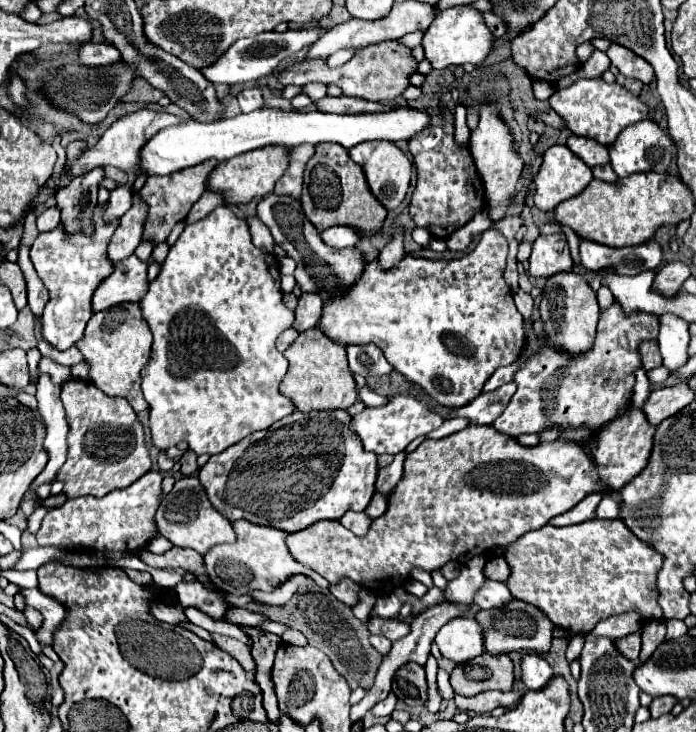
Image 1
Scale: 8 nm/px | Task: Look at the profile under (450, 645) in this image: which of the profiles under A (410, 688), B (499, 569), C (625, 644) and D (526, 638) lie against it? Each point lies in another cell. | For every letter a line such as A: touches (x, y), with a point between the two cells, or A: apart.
A: apart
B: apart
C: apart
D: touches (483, 629)

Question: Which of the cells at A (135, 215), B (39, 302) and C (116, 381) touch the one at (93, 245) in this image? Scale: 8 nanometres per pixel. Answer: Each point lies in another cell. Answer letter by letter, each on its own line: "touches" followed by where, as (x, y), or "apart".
A: touches (110, 242)
B: touches (40, 280)
C: touches (84, 329)

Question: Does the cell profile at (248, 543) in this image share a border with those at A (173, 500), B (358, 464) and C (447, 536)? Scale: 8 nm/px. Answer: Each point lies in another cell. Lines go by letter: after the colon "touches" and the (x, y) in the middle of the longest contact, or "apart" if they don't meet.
A: touches (225, 543)
B: touches (261, 524)
C: touches (303, 564)

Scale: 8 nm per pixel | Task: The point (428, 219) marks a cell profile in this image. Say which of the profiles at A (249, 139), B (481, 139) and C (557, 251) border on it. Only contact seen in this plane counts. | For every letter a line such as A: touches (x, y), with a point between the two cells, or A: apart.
A: touches (425, 128)
B: touches (479, 175)
C: apart

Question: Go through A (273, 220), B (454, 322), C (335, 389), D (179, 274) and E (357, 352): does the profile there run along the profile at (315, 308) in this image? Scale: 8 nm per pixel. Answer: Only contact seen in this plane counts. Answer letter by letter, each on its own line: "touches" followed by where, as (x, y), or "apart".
A: touches (315, 293)
B: touches (320, 313)
C: touches (307, 328)
D: touches (294, 318)
E: apart

